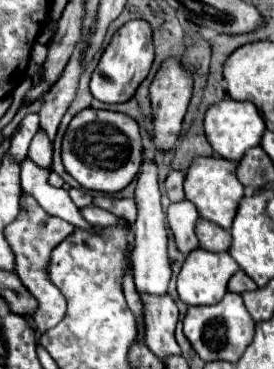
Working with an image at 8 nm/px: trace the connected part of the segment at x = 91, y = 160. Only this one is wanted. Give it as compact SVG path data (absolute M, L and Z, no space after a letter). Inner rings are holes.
M88 107L80 111L70 121L70 127L62 139L62 161L66 171L84 189L102 191L102 193L118 193L136 177L142 165L142 151L144 147L142 147L142 135L140 135L138 123L124 113L108 111L108 109ZM84 129L90 129L90 135L82 133ZM96 131L102 131L102 133L96 133Z

